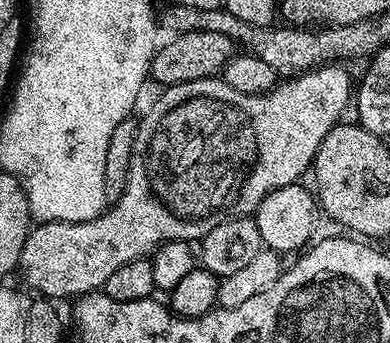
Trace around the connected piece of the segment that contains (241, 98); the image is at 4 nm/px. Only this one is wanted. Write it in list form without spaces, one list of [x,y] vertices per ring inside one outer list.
[[[328,64],[318,66],[314,70],[298,74],[297,77],[278,81],[277,85],[265,94],[235,92],[235,88],[231,88],[217,76],[191,80],[189,83],[179,83],[175,86],[165,86],[161,90],[162,94],[157,98],[157,103],[146,112],[145,119],[142,117],[138,121],[135,148],[131,152],[131,168],[127,176],[125,193],[116,199],[106,209],[105,213],[100,214],[95,220],[87,220],[86,222],[43,222],[34,225],[30,229],[29,239],[26,240],[25,247],[21,253],[19,274],[25,277],[25,282],[31,289],[37,290],[33,292],[36,292],[38,295],[54,300],[62,300],[61,298],[76,300],[83,294],[92,294],[100,291],[104,287],[105,281],[116,270],[123,268],[123,264],[131,264],[131,260],[149,258],[153,251],[157,250],[165,242],[187,242],[193,244],[205,238],[207,232],[211,232],[211,228],[215,228],[220,222],[226,222],[229,218],[240,218],[244,214],[253,216],[256,209],[259,208],[260,201],[268,193],[274,192],[275,189],[283,188],[285,185],[300,183],[304,179],[304,174],[306,177],[307,171],[313,165],[313,157],[317,155],[319,144],[333,131],[333,127],[342,121],[341,113],[344,112],[345,105],[348,102],[350,105],[351,102],[351,86],[349,90],[349,74],[341,66],[344,65]]]

